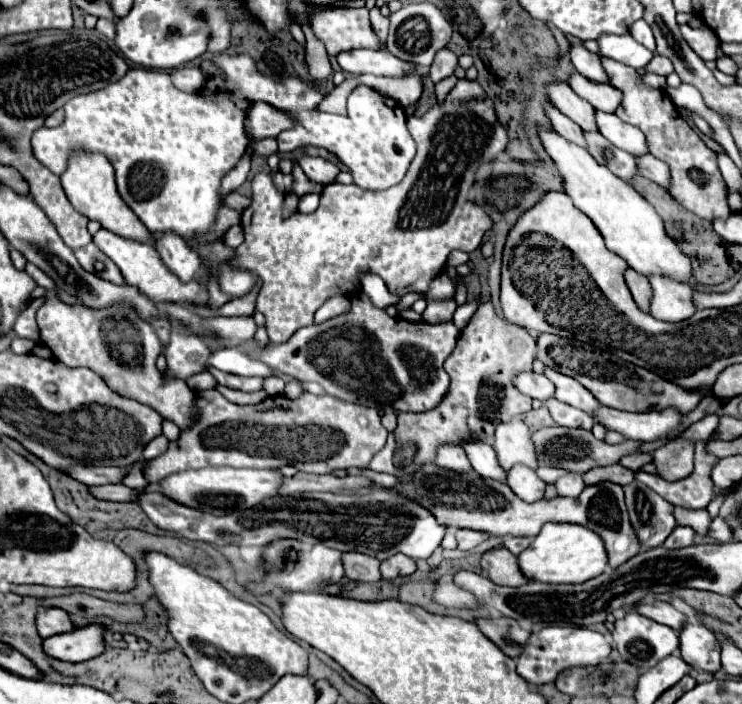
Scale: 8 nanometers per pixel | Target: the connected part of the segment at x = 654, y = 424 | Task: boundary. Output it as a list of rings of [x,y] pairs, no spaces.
[[[597,407],[591,417],[609,431],[621,433],[631,441],[655,441],[675,429],[681,421],[681,413],[675,409],[667,409],[663,413],[643,411],[643,413],[627,413],[611,407]]]

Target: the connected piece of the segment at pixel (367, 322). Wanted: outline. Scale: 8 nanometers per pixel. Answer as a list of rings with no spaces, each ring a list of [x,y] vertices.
[[[359,293],[347,313],[319,325],[313,323],[303,327],[281,345],[271,343],[261,349],[253,339],[247,355],[261,359],[269,367],[277,367],[295,379],[315,381],[335,399],[375,409],[391,407],[397,413],[421,413],[437,407],[449,389],[449,375],[445,373],[443,363],[455,349],[457,337],[459,329],[451,321],[403,323],[399,317],[389,317],[385,309],[377,309],[365,293]]]

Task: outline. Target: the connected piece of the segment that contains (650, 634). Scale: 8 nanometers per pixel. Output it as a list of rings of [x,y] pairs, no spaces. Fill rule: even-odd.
[[[633,611],[615,621],[613,641],[619,655],[641,671],[655,667],[655,663],[679,649],[677,631]]]

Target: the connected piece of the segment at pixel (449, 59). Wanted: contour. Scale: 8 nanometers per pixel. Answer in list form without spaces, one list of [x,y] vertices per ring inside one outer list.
[[[441,49],[437,55],[435,55],[435,61],[431,65],[431,73],[433,75],[433,83],[439,83],[443,79],[447,79],[449,75],[453,75],[457,67],[457,57],[455,53],[451,53],[449,49]]]

